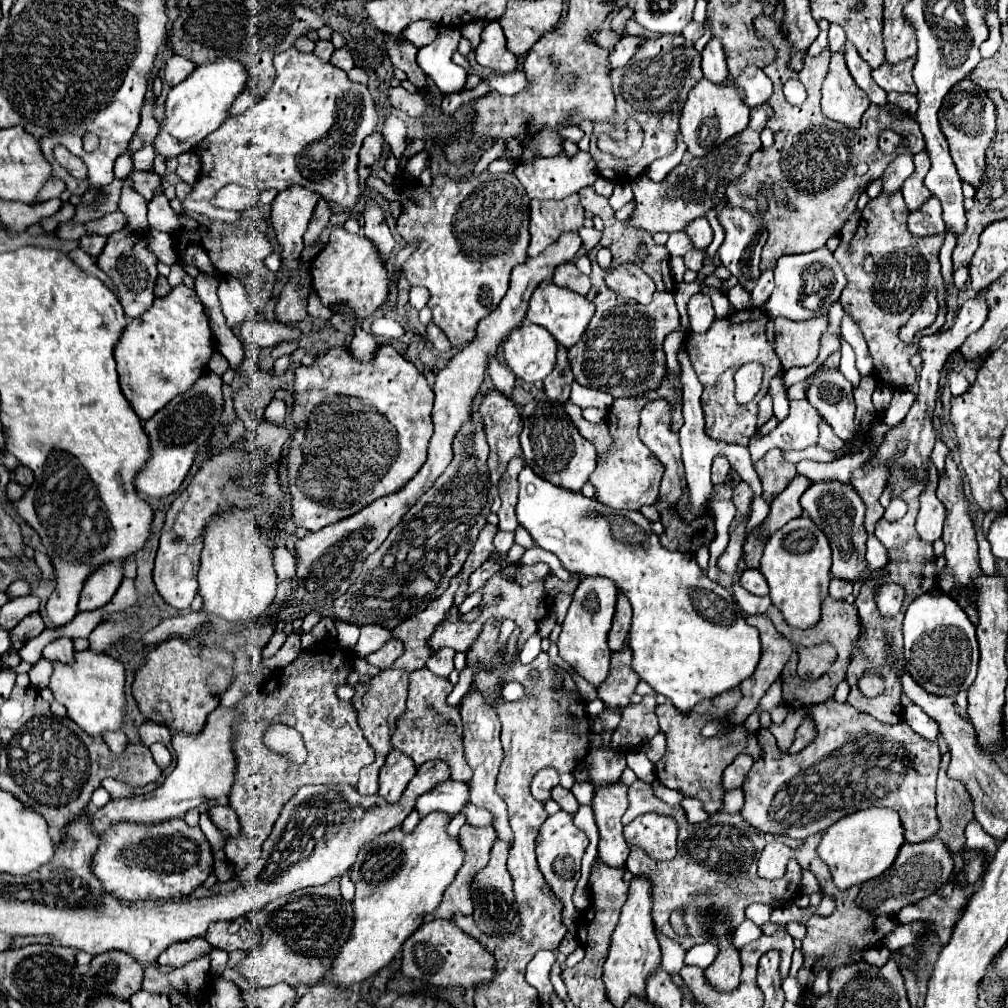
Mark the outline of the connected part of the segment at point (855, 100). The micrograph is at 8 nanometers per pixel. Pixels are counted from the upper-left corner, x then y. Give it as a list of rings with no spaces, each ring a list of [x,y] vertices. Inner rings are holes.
[[[834,52],[822,84],[822,114],[848,128],[858,128],[868,104],[870,100],[858,90],[858,86],[854,86],[854,80],[846,70],[844,54]]]

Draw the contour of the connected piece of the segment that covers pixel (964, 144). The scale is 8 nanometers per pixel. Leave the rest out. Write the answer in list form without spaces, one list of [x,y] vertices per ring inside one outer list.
[[[968,78],[958,82],[958,86],[954,86],[954,90],[950,90],[942,102],[940,126],[950,144],[950,154],[960,178],[978,188],[986,172],[986,150],[996,136],[996,106],[988,98],[986,90],[974,86]]]

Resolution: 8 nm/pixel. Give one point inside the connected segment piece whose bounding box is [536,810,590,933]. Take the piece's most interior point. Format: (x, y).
(560, 846)

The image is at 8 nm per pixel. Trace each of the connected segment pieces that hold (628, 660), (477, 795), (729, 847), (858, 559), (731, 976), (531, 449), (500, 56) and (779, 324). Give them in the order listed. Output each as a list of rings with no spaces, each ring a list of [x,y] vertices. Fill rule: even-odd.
[[[626,644],[622,650],[612,654],[612,666],[610,666],[610,676],[606,682],[598,688],[598,698],[606,706],[626,706],[630,704],[630,696],[634,688],[638,686],[638,674],[632,670],[632,650]]]
[[[474,682],[470,686],[470,692],[466,692],[466,696],[460,702],[460,716],[462,716],[462,724],[464,724],[464,758],[474,772],[472,780],[468,782],[468,790],[470,790],[468,802],[490,810],[494,814],[494,828],[496,828],[498,838],[504,842],[512,842],[512,830],[508,824],[506,802],[502,798],[498,798],[498,792],[496,792],[496,776],[498,776],[498,766],[502,762],[500,720],[498,720],[496,710],[490,704],[486,704],[482,692],[474,688]]]
[[[636,780],[628,788],[628,810],[622,818],[624,824],[630,824],[634,818],[642,816],[644,812],[656,812],[662,816],[672,816],[678,822],[678,854],[670,862],[654,862],[640,850],[630,848],[630,856],[626,860],[626,868],[634,876],[646,876],[646,880],[652,884],[652,918],[656,928],[676,940],[682,948],[692,948],[696,944],[710,942],[712,936],[708,933],[709,920],[714,916],[719,916],[724,920],[730,921],[731,927],[736,929],[745,920],[745,908],[752,902],[766,904],[770,908],[784,906],[788,902],[794,902],[800,896],[800,880],[802,880],[802,868],[798,862],[790,862],[784,878],[780,880],[764,880],[756,874],[756,864],[762,856],[762,850],[768,842],[780,840],[790,848],[800,848],[804,842],[794,840],[788,836],[770,836],[754,830],[748,822],[742,820],[740,814],[714,814],[706,822],[700,824],[690,824],[686,820],[686,814],[682,808],[672,808],[658,800],[652,794],[650,784]],[[698,890],[710,890],[708,896],[696,898]],[[676,906],[686,906],[686,926],[690,936],[678,936],[674,928],[670,926],[670,912]],[[724,910],[724,911],[721,911]]]
[[[816,482],[812,484],[800,498],[802,508],[810,514],[812,522],[822,528],[822,532],[830,540],[832,548],[832,574],[844,580],[858,580],[860,576],[870,578],[874,572],[866,566],[866,530],[864,530],[864,502],[852,486],[844,486],[840,482]]]
[[[716,922],[714,934],[718,936],[716,944],[720,946],[720,954],[714,960],[714,964],[706,970],[706,978],[710,984],[714,984],[716,990],[728,992],[728,990],[734,990],[740,982],[740,958],[738,958],[738,950],[732,948],[730,944],[732,940],[726,924]]]
[[[530,400],[520,410],[520,416],[522,416],[522,422],[524,422],[524,430],[520,434],[520,444],[522,444],[522,454],[524,454],[526,466],[530,466],[538,476],[542,476],[544,480],[552,482],[554,486],[566,488],[570,492],[580,492],[582,486],[588,482],[590,474],[596,470],[598,456],[596,456],[594,446],[590,446],[590,442],[586,442],[580,436],[578,428],[572,424],[570,416],[564,412],[564,404],[552,404],[552,402],[544,402],[544,400],[532,404],[532,400]]]
[[[498,20],[486,22],[482,40],[474,52],[476,52],[476,62],[480,66],[492,68],[500,74],[512,72],[518,66],[518,60],[514,60],[514,54],[510,54],[506,48],[504,32],[502,32],[502,26],[498,24]]]
[[[816,316],[804,322],[788,318],[774,318],[776,354],[784,370],[794,366],[808,366],[818,358],[820,338],[828,330],[828,316]]]

